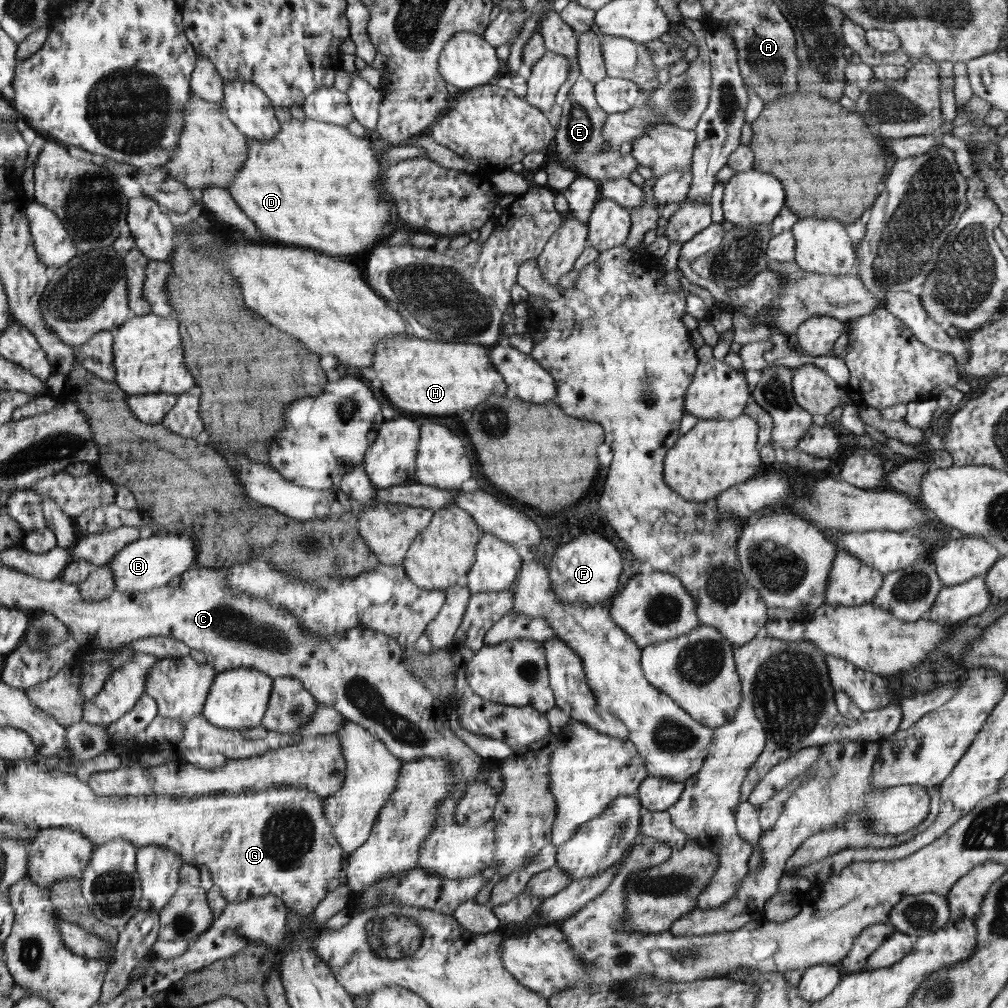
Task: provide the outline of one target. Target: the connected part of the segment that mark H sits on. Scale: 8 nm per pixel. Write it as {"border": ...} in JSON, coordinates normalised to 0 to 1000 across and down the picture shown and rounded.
{"border":[[[387,332],[372,343],[368,361],[371,371],[379,378],[378,387],[395,405],[417,411],[452,411],[456,407],[466,408],[484,393],[494,390],[506,392],[498,372],[485,358],[484,344],[476,341],[436,340],[405,332]]]}

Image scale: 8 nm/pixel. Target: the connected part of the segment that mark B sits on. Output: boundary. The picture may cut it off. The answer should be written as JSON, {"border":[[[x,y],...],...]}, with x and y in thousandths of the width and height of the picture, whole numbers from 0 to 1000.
{"border":[[[160,527],[158,530],[126,540],[122,547],[107,559],[107,563],[112,567],[114,585],[135,588],[165,581],[175,571],[181,571],[183,566],[196,563],[194,554],[196,554],[196,547],[189,532]]]}

